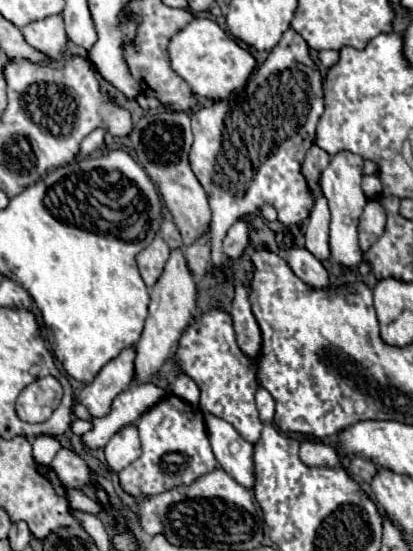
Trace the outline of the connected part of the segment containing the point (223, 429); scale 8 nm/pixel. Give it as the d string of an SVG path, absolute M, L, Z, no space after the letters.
M204 412L206 430L218 464L228 476L232 476L244 488L254 486L254 464L252 464L252 444L240 438L232 424L222 418Z

